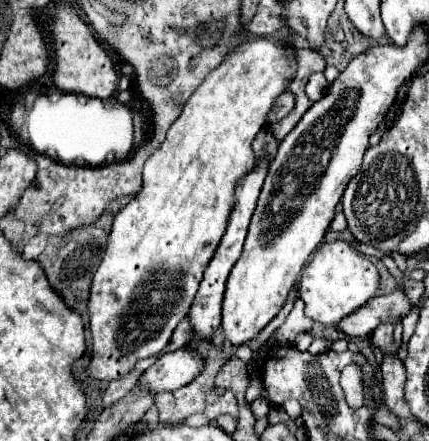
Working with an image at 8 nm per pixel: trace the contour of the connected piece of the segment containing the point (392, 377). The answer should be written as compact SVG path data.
M385 354L381 362L381 372L383 372L383 390L385 390L385 402L389 410L395 416L401 418L413 418L409 412L409 406L403 398L403 388L405 388L405 366L397 358L397 354Z

